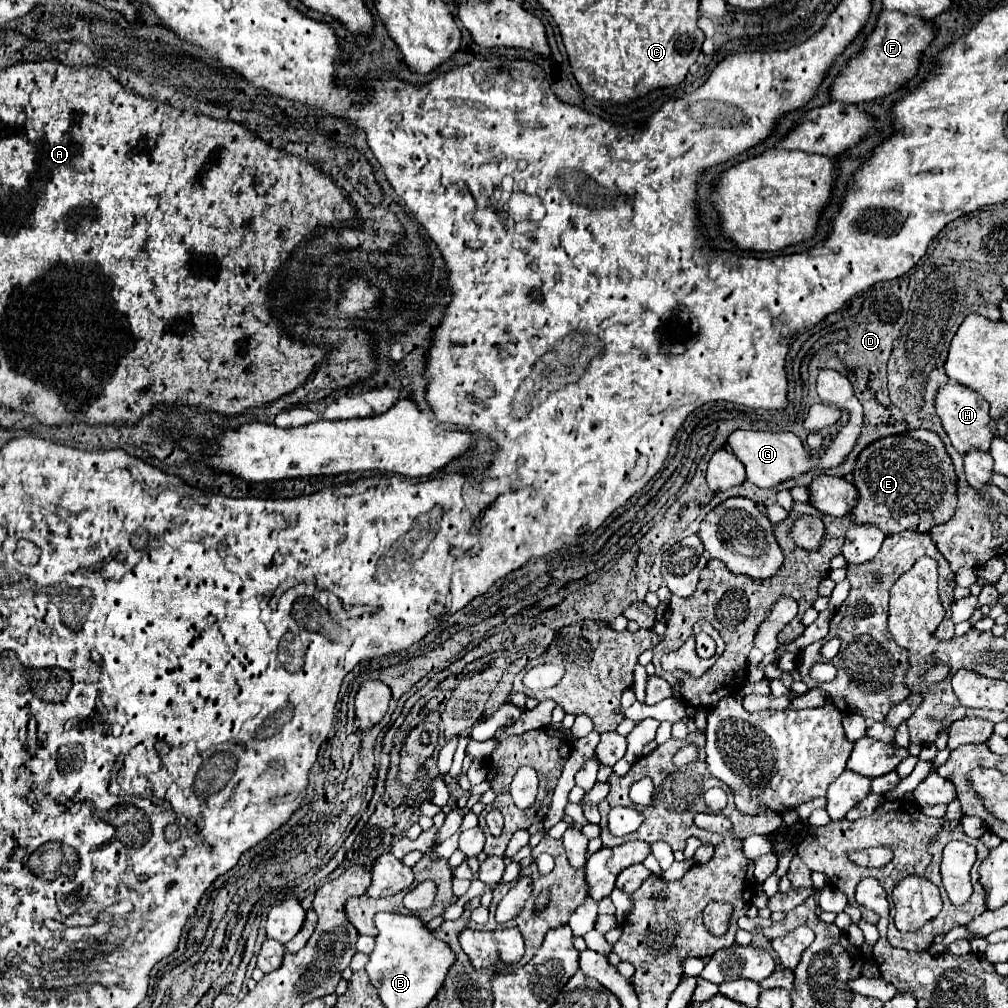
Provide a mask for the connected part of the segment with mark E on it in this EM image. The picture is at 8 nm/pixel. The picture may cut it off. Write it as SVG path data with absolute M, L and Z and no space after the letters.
M912 430L900 436L888 436L870 444L856 462L854 484L860 492L860 502L854 508L856 522L868 522L878 526L884 534L896 534L904 530L930 532L932 526L946 524L956 510L956 474L950 456L936 432Z

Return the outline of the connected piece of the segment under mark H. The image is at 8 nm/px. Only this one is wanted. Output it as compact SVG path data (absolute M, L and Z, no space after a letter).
M948 382L946 386L942 386L938 390L936 396L936 412L942 420L942 426L952 442L952 446L956 448L956 452L960 456L968 454L970 450L980 450L980 452L988 452L990 450L990 442L994 438L994 432L990 430L990 414L988 414L988 402L976 394L974 390L956 384L956 382Z

